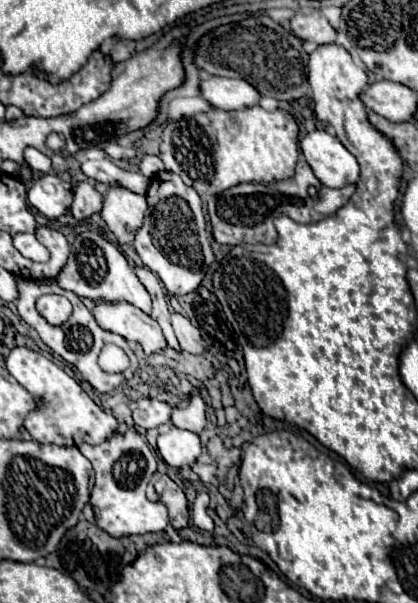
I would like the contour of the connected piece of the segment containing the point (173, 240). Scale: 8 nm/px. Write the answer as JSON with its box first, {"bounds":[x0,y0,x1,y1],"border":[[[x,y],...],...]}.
{"bounds":[132,170,214,294],"border":[[[164,170],[156,176],[156,196],[150,188],[144,224],[138,228],[132,246],[142,264],[158,274],[170,294],[188,294],[200,286],[208,266],[214,260],[214,254],[204,228],[200,196],[194,188],[186,186],[178,174]]]}

